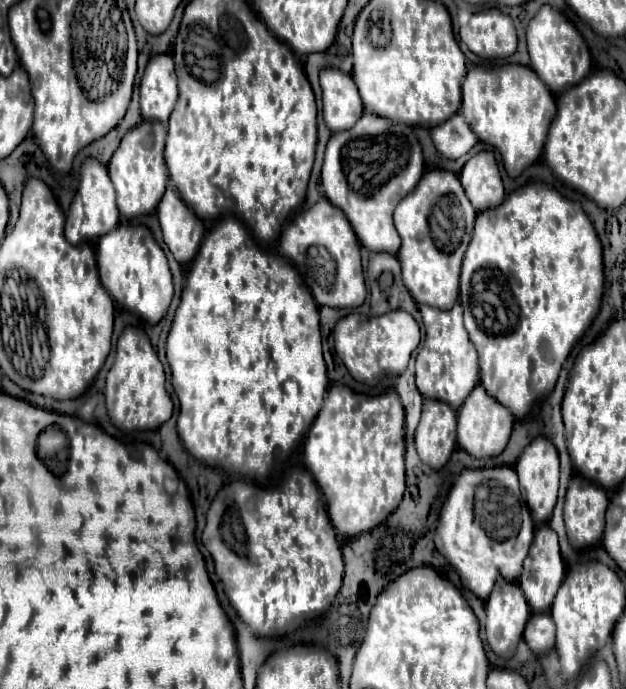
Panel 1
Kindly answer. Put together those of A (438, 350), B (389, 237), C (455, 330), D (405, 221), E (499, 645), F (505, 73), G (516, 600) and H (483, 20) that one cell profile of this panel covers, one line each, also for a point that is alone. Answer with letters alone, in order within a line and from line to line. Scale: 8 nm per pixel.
A C
B
D
E G
F
H

